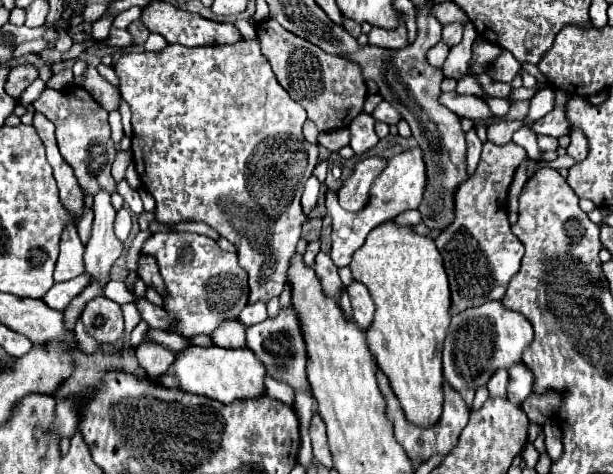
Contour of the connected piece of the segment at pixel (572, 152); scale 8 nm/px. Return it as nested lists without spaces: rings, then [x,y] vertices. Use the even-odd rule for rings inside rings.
[[[573,130],[571,132],[571,144],[567,148],[567,154],[575,160],[575,162],[581,162],[589,152],[589,146],[587,146],[587,140],[585,136],[581,134],[581,130]]]

